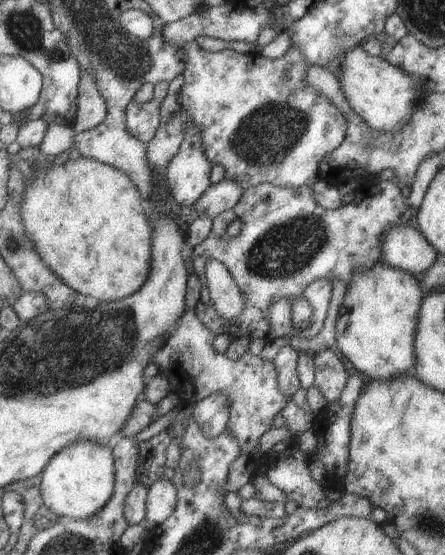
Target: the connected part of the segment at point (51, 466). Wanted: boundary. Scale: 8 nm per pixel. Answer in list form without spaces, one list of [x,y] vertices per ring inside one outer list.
[[[77,440],[75,444],[61,448],[51,456],[40,476],[39,490],[45,508],[58,518],[87,520],[91,514],[99,512],[99,508],[103,508],[111,498],[114,484],[112,450],[89,440]]]

